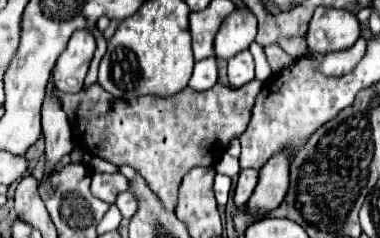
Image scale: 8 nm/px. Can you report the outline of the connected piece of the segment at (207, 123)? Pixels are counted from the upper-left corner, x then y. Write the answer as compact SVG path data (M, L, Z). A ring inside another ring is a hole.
M252 80L236 90L214 84L206 92L196 92L186 86L182 92L168 98L140 96L132 100L114 98L100 88L100 84L92 84L88 90L72 96L58 90L54 92L62 98L62 108L66 110L74 132L74 142L80 144L80 148L116 166L128 164L136 168L148 186L160 196L164 206L174 210L184 174L194 166L214 166L228 150L230 140L242 136L260 88L260 80Z

